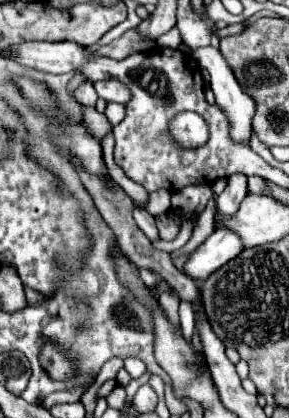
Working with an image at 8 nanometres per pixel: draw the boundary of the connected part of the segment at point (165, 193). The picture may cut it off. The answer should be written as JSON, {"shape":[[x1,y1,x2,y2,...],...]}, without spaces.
{"shape":[[157,190,157,192,151,192,149,194,149,200,145,204,145,210,151,216,165,214,165,212,169,212,169,208,171,208,171,192,169,190]]}

